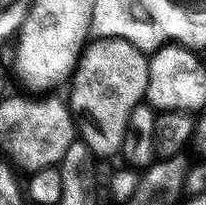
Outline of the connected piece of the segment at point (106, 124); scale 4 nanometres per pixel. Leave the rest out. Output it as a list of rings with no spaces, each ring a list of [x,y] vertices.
[[[101,36],[87,41],[67,85],[66,103],[72,111],[77,137],[83,144],[90,146],[93,156],[112,158],[119,153],[126,130],[126,118],[130,118],[130,110],[134,110],[134,106],[138,106],[144,100],[147,77],[148,56],[138,46],[113,36]]]

